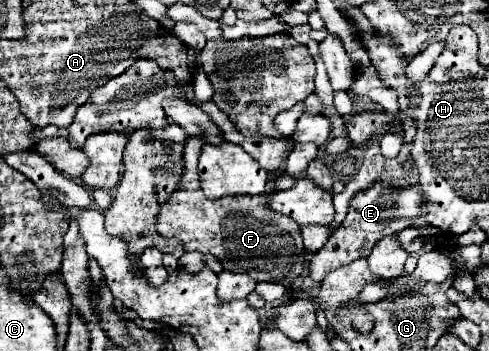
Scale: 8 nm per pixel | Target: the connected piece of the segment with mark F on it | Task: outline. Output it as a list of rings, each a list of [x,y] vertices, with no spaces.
[[[188,136],[184,144],[184,172],[178,188],[160,206],[156,232],[164,238],[176,236],[186,252],[214,254],[228,272],[256,276],[258,282],[278,282],[292,286],[306,266],[306,250],[300,236],[300,226],[284,214],[268,206],[268,198],[260,196],[224,196],[210,200],[204,196],[198,178],[198,156],[204,146],[202,136]]]

